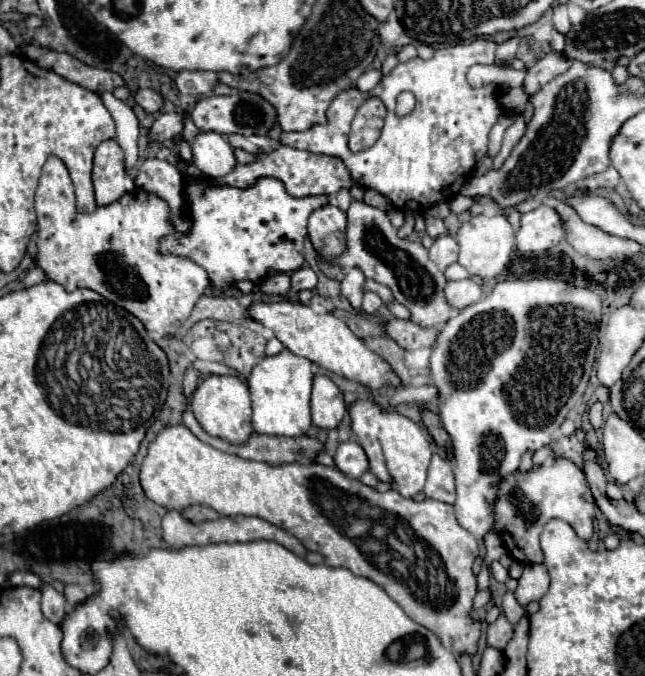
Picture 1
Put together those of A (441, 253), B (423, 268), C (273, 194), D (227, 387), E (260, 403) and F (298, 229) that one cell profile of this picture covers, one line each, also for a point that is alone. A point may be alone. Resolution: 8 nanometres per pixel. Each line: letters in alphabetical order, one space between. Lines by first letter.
A
B
C F
D
E

